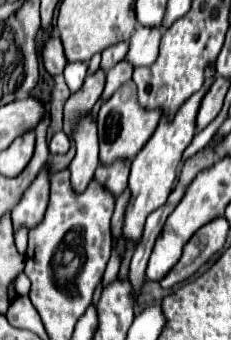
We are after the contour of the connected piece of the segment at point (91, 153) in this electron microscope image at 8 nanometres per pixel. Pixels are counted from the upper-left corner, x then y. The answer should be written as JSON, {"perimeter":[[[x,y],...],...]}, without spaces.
{"perimeter":[[[88,114],[74,132],[76,140],[76,156],[72,158],[70,182],[74,192],[84,192],[94,178],[94,170],[98,168],[98,134],[96,134],[96,120]]]}

